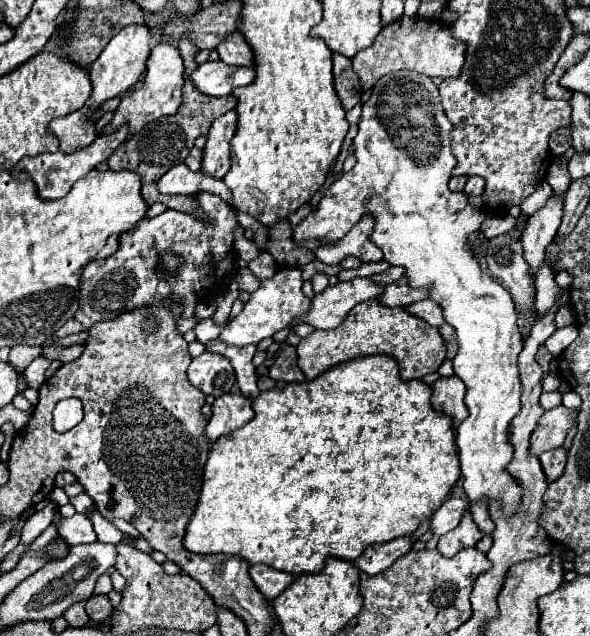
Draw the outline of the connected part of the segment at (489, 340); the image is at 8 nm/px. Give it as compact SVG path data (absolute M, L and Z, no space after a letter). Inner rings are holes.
M394 71L394 73L388 73L384 75L382 79L378 79L378 83L374 85L372 89L372 97L368 103L362 105L362 115L360 115L360 123L358 123L358 135L354 137L354 155L356 155L356 165L344 173L342 177L338 177L336 181L332 181L332 185L326 189L326 193L322 195L316 211L310 211L306 215L306 219L302 219L296 229L292 229L292 239L296 241L310 241L310 239L316 239L320 243L334 243L338 239L342 239L352 227L354 223L358 223L362 219L362 215L372 215L376 219L374 223L374 231L370 233L370 241L380 247L384 251L384 261L388 261L390 265L398 265L404 269L404 275L408 279L408 283L412 287L428 287L428 299L436 301L442 311L444 311L444 319L446 323L450 323L454 329L456 329L456 335L458 335L458 353L454 357L454 373L458 379L462 379L462 383L466 385L466 397L464 397L464 403L470 411L468 419L458 427L458 433L456 433L456 445L458 445L458 457L460 457L460 467L462 467L462 475L464 475L464 489L466 489L466 495L470 501L476 501L480 497L486 497L486 499L496 499L500 497L504 501L504 509L506 513L514 513L518 503L520 503L520 497L522 497L522 487L506 473L506 465L510 463L512 459L512 453L514 449L510 447L510 441L508 441L508 429L510 429L510 421L520 413L522 405L520 405L520 393L522 393L522 383L520 383L520 373L518 373L518 353L522 351L522 335L518 331L518 325L516 325L516 305L512 301L512 295L502 287L498 285L498 281L492 279L492 275L484 273L478 265L478 259L474 257L474 251L470 249L470 243L468 243L468 237L472 233L476 233L480 229L480 223L484 221L486 213L484 209L480 207L472 207L468 203L468 197L464 193L454 193L448 189L448 181L452 177L452 169L454 169L454 155L452 155L452 149L450 149L450 133L452 133L452 123L446 119L446 113L444 113L444 107L442 107L442 101L440 101L440 95L438 95L438 87L432 83L432 79L428 75L422 75L422 73L416 73L416 71Z

